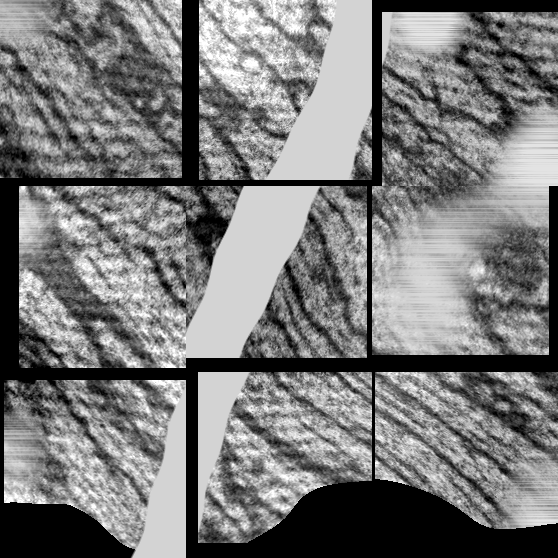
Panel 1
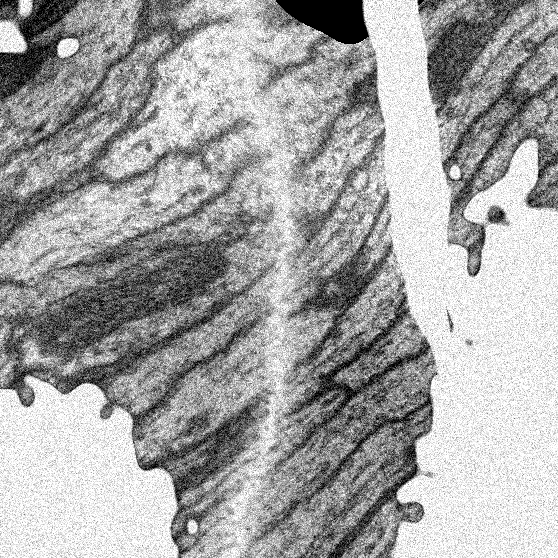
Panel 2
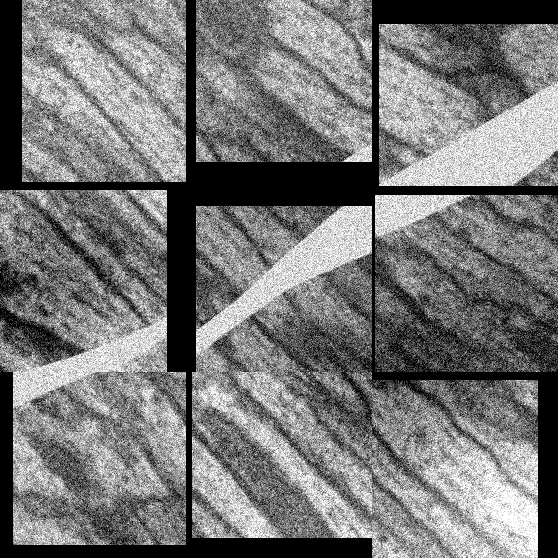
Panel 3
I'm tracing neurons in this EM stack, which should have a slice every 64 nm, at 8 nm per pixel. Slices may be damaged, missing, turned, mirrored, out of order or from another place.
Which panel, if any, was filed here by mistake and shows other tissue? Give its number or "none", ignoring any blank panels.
none

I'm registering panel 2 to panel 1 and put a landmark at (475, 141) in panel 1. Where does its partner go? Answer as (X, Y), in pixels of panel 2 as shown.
(167, 186)

